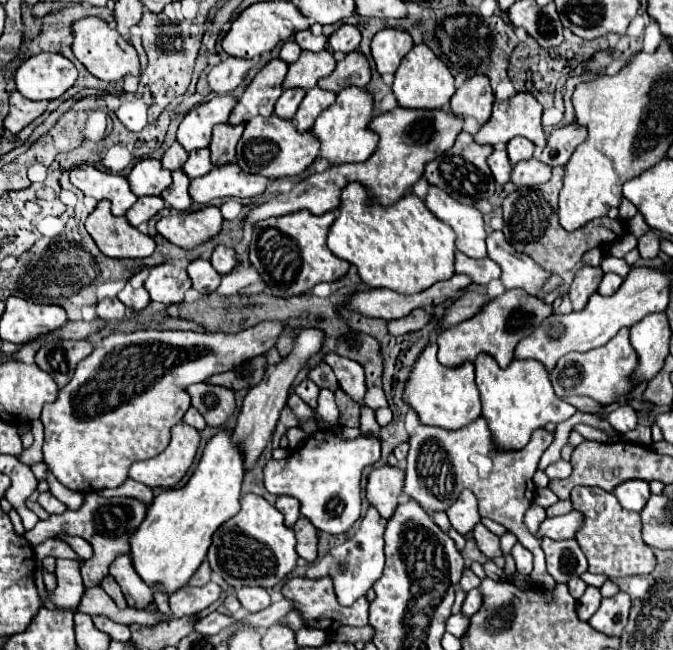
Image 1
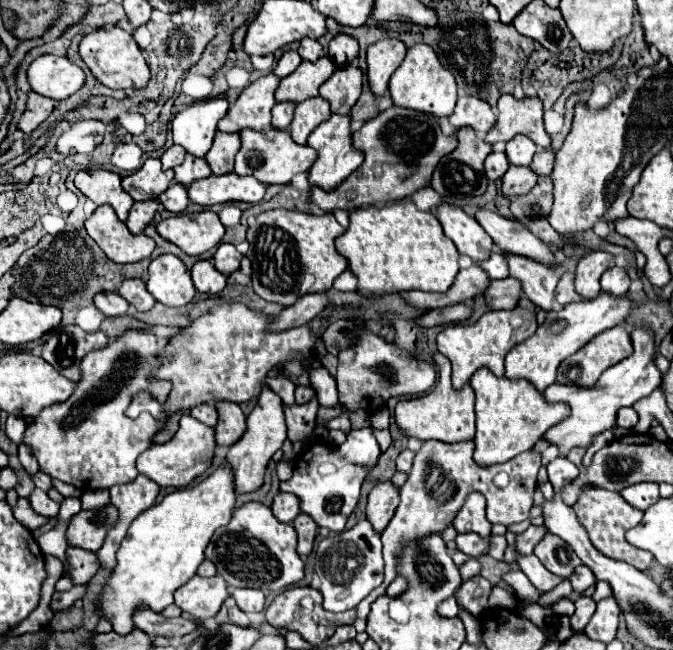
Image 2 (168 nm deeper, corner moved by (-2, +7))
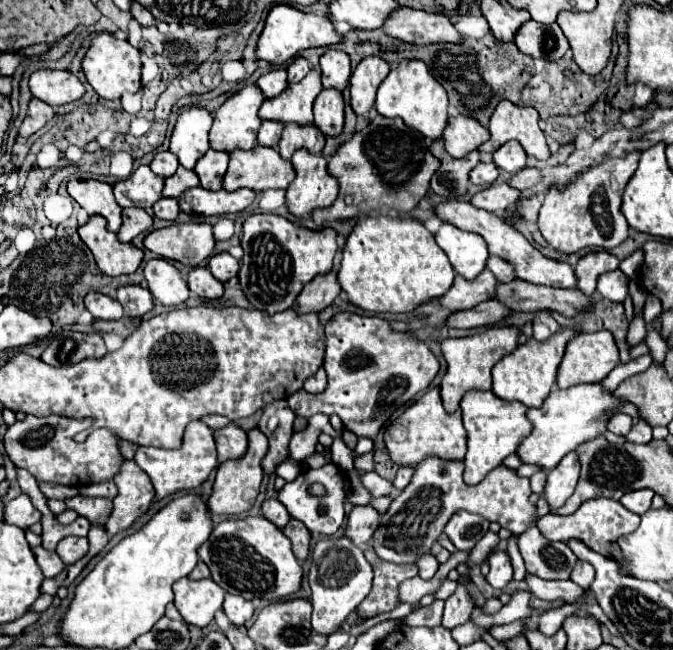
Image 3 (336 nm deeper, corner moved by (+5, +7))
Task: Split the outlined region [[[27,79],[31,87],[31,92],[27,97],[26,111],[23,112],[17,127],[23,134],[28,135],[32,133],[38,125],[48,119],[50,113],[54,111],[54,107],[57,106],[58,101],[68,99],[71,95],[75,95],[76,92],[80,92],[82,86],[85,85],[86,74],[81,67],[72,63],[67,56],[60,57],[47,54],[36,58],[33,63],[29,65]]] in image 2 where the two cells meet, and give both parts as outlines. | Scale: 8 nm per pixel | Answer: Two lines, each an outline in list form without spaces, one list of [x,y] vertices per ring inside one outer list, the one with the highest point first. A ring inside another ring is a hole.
[[[47,54],[29,65],[27,79],[31,91],[58,102],[80,92],[85,85],[86,74],[67,56]]]
[[[31,91],[27,98],[26,111],[23,112],[17,127],[23,134],[28,135],[48,119],[50,113],[54,111],[54,107],[57,106],[57,102],[44,95],[39,95],[35,91]]]

